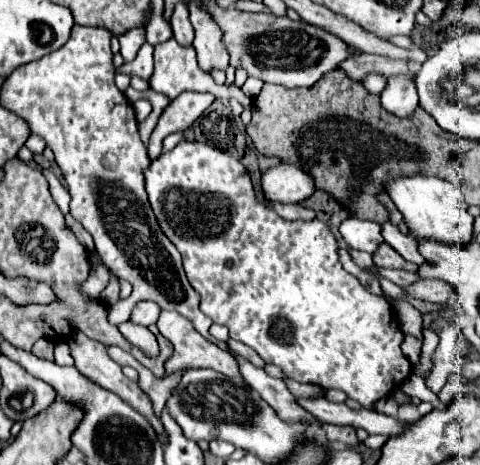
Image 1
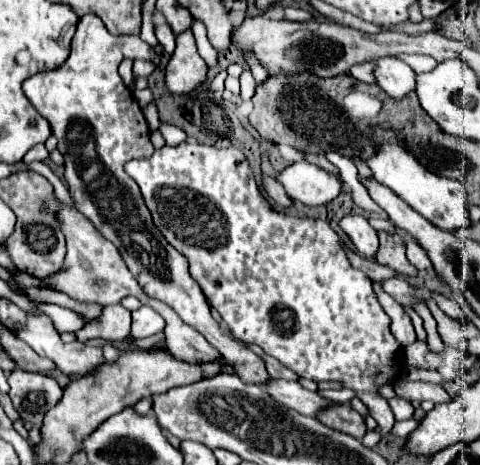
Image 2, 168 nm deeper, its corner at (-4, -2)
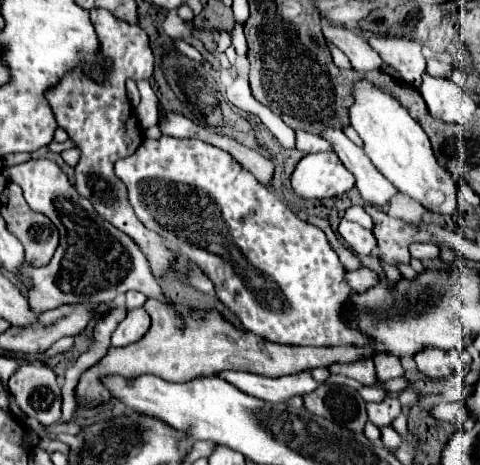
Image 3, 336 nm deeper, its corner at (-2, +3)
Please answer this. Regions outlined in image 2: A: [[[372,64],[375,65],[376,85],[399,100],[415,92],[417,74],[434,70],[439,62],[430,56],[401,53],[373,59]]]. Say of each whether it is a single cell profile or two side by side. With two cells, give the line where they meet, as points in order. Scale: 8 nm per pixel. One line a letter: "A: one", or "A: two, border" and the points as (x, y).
A: two, border (394, 57), (400, 58), (417, 73)

